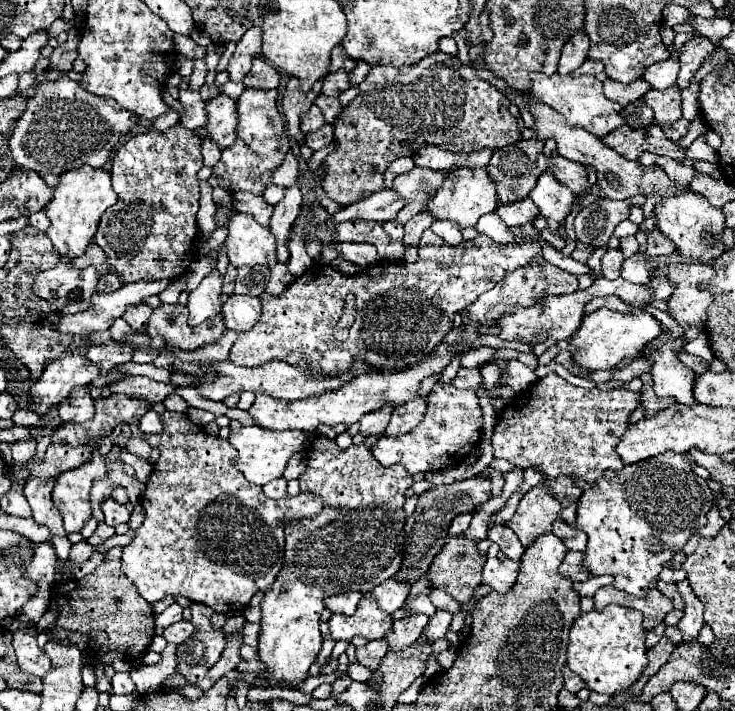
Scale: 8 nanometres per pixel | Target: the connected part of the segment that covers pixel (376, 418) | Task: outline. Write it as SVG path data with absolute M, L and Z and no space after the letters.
M370 412L368 416L360 418L360 434L362 436L380 436L384 434L392 412Z

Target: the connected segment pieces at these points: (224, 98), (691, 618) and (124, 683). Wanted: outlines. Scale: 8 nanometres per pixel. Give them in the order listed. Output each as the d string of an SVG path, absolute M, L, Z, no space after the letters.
M220 92L214 100L206 104L208 124L206 134L220 146L226 148L236 138L238 128L238 100Z
M680 580L680 582L678 582L678 592L682 594L684 604L686 604L684 616L680 618L678 628L680 628L682 634L684 634L684 642L688 642L688 640L694 640L694 638L698 636L698 632L700 632L700 628L702 628L702 624L704 624L704 620L702 620L704 604L702 604L700 600L696 600L698 596L694 596L694 592L692 592L692 588L690 588L690 584L688 584L688 580Z
M116 672L112 678L112 690L114 690L114 694L132 694L132 692L136 692L136 686L128 672L122 672L122 674Z

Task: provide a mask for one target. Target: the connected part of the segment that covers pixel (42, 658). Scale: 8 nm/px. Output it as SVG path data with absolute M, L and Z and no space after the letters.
M14 632L14 640L12 640L12 646L14 646L14 652L16 652L16 658L18 658L18 666L28 672L28 674L34 674L38 678L46 676L48 674L48 668L50 668L50 660L48 656L36 646L36 638L34 636L28 636L24 632Z

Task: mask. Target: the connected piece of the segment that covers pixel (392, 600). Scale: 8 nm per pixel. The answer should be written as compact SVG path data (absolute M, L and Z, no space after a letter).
M384 580L384 584L378 584L370 596L376 600L376 604L380 606L380 610L388 612L388 614L394 614L406 600L408 596L408 586L406 584L400 584L396 580Z

